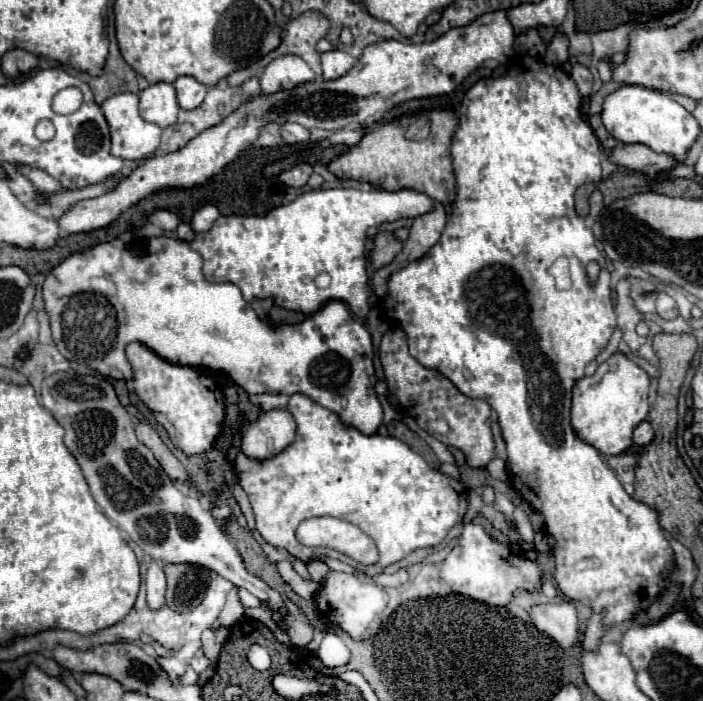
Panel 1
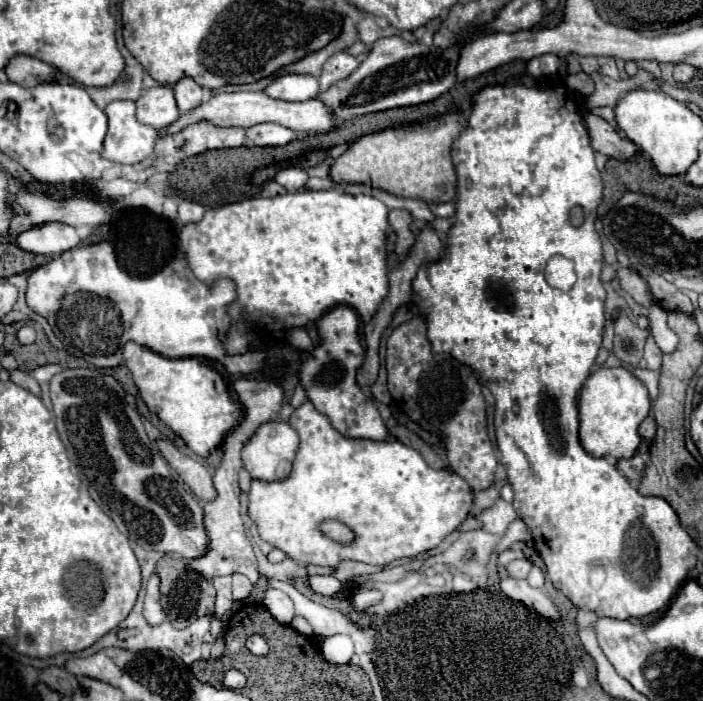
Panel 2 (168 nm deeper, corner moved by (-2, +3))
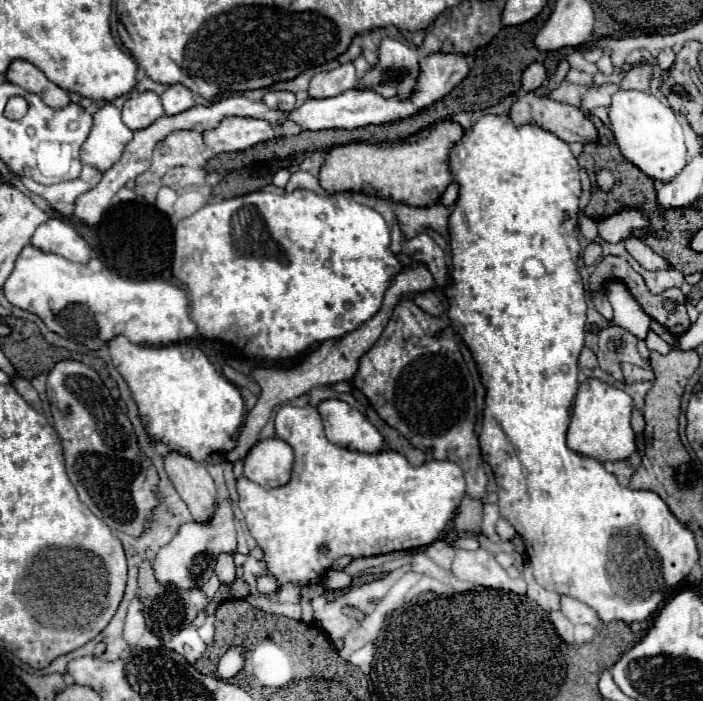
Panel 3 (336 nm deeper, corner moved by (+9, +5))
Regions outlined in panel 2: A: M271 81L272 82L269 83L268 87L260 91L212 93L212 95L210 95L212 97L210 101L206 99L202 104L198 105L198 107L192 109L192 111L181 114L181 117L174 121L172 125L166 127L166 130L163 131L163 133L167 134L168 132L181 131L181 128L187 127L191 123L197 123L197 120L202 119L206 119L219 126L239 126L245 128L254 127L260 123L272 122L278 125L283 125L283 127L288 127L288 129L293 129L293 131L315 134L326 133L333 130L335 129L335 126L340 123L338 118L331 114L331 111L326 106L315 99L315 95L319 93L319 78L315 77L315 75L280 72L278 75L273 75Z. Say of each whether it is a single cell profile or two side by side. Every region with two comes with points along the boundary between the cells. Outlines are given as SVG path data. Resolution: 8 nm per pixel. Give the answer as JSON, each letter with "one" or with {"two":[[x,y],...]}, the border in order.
{"A":{"two":[[263,90],[272,98],[282,100],[301,101],[309,98],[314,99]]}}

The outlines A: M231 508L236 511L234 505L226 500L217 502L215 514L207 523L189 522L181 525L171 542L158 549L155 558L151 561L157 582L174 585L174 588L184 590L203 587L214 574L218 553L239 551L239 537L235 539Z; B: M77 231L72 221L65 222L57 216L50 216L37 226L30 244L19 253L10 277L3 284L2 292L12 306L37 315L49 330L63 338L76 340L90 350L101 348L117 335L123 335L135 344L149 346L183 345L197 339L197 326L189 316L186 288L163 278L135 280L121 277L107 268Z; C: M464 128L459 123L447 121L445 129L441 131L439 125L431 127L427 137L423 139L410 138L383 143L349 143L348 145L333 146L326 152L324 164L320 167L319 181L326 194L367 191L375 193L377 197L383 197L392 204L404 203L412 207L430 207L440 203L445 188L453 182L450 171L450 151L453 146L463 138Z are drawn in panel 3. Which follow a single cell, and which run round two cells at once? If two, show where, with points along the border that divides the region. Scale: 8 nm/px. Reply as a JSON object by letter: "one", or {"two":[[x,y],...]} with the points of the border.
{"A":"one","B":{"two":[[29,244],[81,263],[86,263],[94,254]]},"C":"one"}

